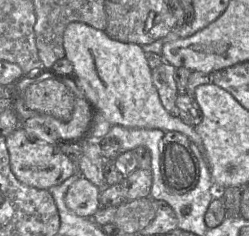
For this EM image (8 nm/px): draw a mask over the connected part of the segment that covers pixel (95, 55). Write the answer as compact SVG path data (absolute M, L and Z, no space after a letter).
M69 23L63 34L63 47L65 58L73 65L73 75L78 81L86 81L96 94L97 102L89 98L93 104L94 114L101 113L113 126L120 125L126 128L160 129L164 132L177 131L186 135L198 147L205 156L205 148L200 135L195 127L191 127L176 115L168 113L163 107L157 89L155 88L146 55L140 45L133 43L122 43L111 39L105 31L95 29L85 23Z

